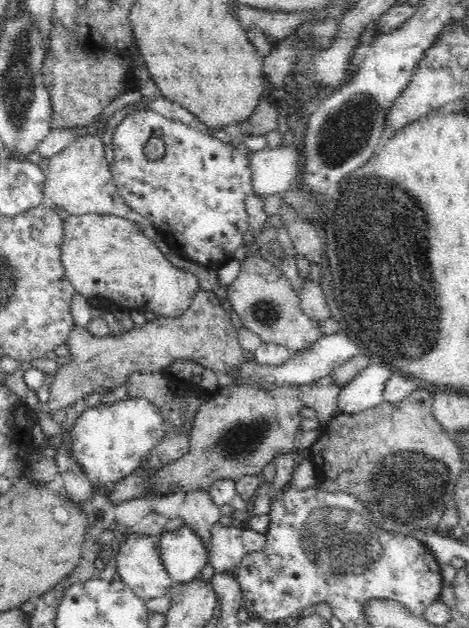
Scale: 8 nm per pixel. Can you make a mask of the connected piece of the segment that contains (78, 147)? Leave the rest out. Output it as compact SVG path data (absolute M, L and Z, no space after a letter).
M103 131L89 133L89 135L69 143L61 153L57 153L57 155L46 160L44 165L46 183L43 192L45 200L53 206L65 209L71 215L99 213L124 217L135 222L145 236L154 239L158 232L153 221L149 217L133 211L123 200L123 196L119 194L116 184L113 182L111 168L104 156L104 144L101 142L102 133Z

